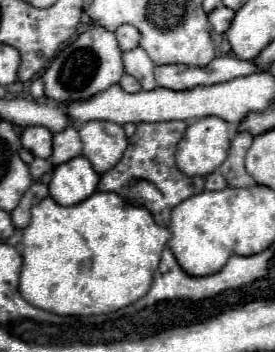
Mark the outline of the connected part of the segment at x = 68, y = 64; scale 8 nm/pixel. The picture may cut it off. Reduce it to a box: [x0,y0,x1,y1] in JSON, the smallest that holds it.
[42,22,124,104]

